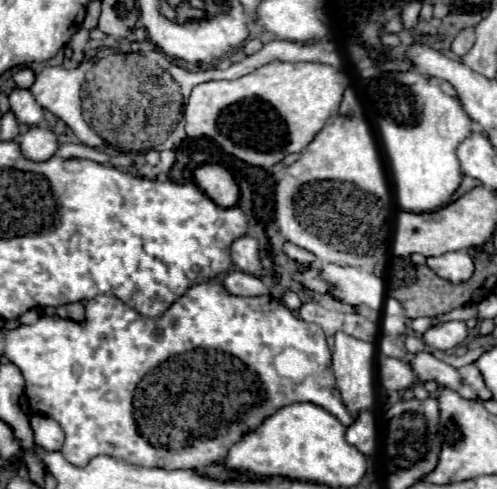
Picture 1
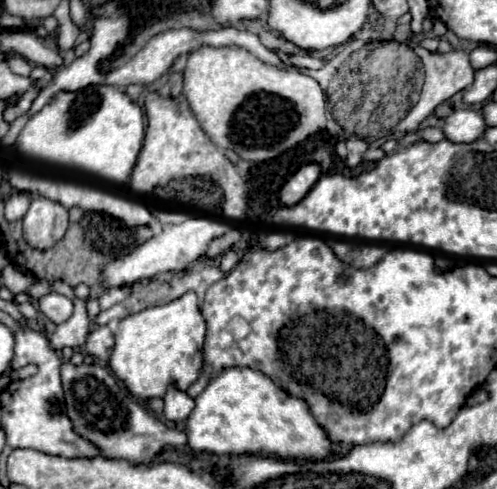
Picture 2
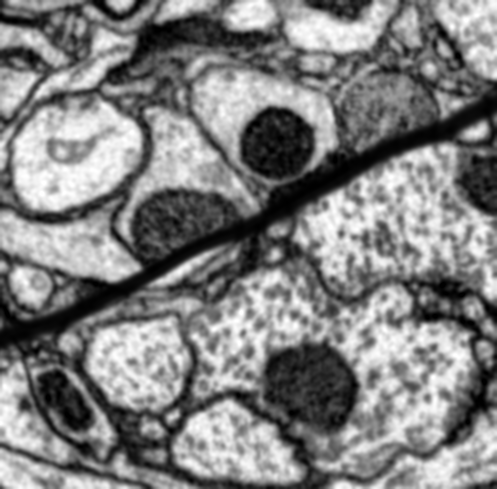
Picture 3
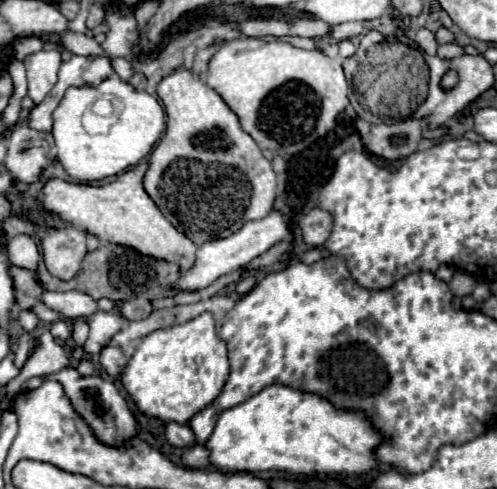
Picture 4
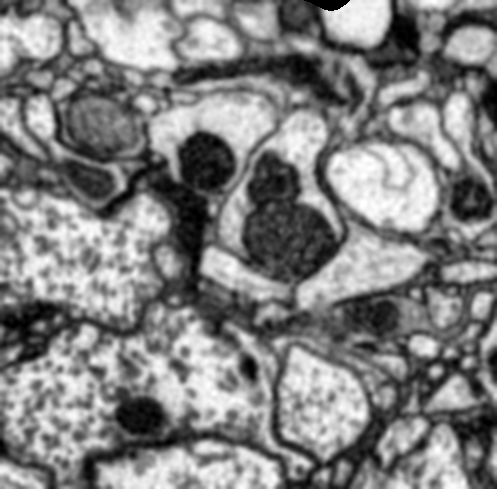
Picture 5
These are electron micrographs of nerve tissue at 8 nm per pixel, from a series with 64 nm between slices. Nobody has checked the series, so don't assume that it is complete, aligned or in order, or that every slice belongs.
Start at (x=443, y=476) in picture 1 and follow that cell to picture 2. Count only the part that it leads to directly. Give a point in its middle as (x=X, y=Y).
(x=32, y=410)

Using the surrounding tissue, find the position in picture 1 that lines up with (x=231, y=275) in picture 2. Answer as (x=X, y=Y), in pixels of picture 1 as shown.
(x=293, y=314)

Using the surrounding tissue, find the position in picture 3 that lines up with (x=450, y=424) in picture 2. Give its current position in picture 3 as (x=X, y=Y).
(x=435, y=456)

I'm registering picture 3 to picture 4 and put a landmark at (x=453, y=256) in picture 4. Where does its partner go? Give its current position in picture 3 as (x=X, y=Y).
(x=421, y=268)

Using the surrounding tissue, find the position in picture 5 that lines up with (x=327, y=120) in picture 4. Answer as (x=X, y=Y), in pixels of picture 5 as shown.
(x=174, y=164)

